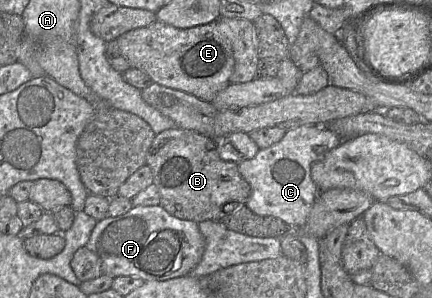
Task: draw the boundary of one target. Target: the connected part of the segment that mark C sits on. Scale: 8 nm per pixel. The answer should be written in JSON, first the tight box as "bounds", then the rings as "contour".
{"bounds":[237,125,341,229],"contour":[[[302,125],[286,130],[279,142],[259,149],[252,159],[237,164],[251,189],[244,205],[259,216],[280,219],[289,229],[301,229],[320,193],[311,178],[311,165],[341,142],[341,138],[325,126]]]}

